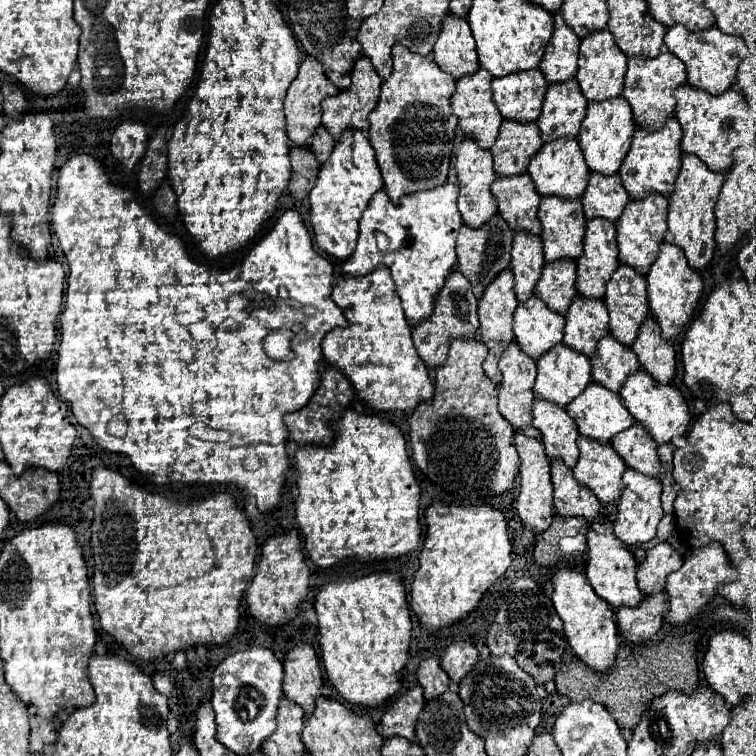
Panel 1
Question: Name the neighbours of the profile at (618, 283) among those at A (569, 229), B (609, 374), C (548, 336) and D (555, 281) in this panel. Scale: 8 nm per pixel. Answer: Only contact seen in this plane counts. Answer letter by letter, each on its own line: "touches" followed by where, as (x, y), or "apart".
A: apart
B: touches (617, 339)
C: apart
D: apart

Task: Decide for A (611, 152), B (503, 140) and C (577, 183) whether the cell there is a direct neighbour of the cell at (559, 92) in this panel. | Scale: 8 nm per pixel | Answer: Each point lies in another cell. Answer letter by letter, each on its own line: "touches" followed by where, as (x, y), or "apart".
A: touches (582, 120)
B: touches (539, 131)
C: touches (559, 137)

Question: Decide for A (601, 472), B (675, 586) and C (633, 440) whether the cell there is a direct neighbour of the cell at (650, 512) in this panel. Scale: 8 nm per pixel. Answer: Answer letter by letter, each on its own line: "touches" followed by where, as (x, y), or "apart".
A: touches (622, 483)
B: apart
C: touches (642, 472)

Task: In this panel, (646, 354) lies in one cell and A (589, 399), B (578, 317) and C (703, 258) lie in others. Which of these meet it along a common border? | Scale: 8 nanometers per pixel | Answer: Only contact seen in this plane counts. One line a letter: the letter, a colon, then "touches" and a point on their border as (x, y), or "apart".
A: apart
B: apart
C: apart

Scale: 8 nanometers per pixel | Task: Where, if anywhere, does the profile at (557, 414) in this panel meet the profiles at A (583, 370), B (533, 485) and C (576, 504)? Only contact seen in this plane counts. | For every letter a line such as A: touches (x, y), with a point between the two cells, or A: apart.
A: touches (550, 401)
B: touches (544, 449)
C: touches (563, 461)

